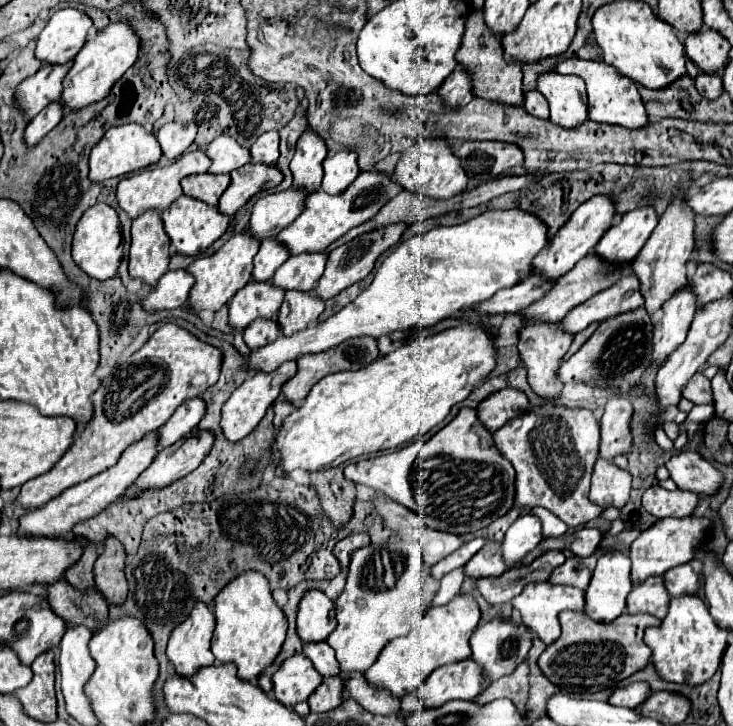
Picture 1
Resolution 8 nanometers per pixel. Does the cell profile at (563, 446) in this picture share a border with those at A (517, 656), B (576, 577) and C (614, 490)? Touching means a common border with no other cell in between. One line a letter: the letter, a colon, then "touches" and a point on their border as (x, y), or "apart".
A: apart
B: apart
C: touches (590, 484)

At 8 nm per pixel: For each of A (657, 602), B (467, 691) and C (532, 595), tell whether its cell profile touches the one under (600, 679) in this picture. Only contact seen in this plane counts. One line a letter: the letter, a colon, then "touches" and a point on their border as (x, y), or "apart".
A: touches (645, 613)
B: apart
C: touches (560, 623)

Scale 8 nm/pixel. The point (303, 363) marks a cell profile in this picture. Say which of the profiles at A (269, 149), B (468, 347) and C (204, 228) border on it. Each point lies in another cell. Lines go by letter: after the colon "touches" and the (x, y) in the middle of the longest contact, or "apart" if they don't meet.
A: apart
B: touches (334, 373)
C: apart

